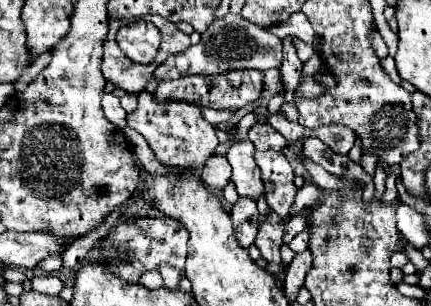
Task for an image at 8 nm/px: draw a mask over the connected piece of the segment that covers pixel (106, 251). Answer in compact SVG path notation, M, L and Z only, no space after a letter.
M169 217L133 219L133 221L119 223L113 229L113 233L109 233L109 237L103 241L103 247L101 247L101 259L123 281L137 283L145 271L157 269L159 263L169 263L179 271L183 271L185 257L187 257L187 241L189 241L189 233L185 225L181 225L175 219L169 219Z

